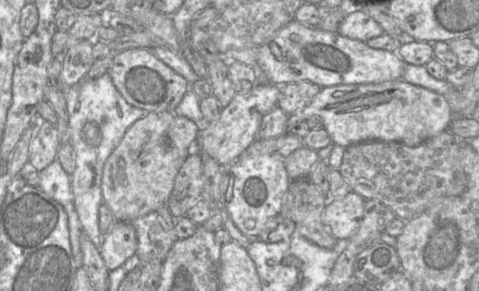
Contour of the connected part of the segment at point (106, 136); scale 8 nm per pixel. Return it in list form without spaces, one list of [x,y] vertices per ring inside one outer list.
[[[108,73],[69,87],[65,91],[70,128],[70,143],[76,153],[76,169],[71,175],[73,203],[78,215],[81,230],[100,250],[103,237],[99,230],[99,207],[102,199],[103,167],[119,145],[126,131],[147,111],[130,105],[114,86]]]

